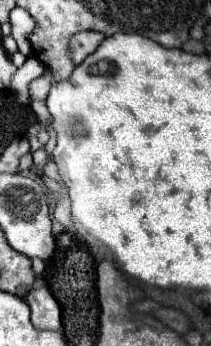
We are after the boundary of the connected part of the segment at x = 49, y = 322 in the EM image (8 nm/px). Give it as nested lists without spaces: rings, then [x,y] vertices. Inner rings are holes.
[[[37,287],[25,297],[31,307],[31,323],[37,329],[61,329],[61,309],[47,287]]]

